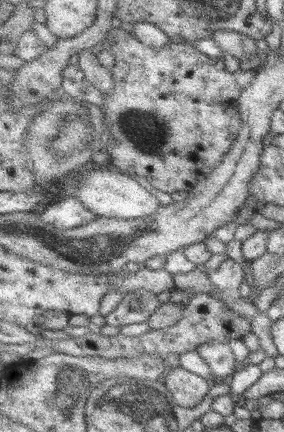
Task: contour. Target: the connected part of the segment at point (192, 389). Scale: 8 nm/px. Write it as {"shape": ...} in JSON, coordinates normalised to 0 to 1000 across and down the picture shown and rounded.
{"shape":[[[630,845],[588,866],[577,882],[613,917],[613,933],[644,942],[694,942],[739,912],[746,887],[711,868]]]}

